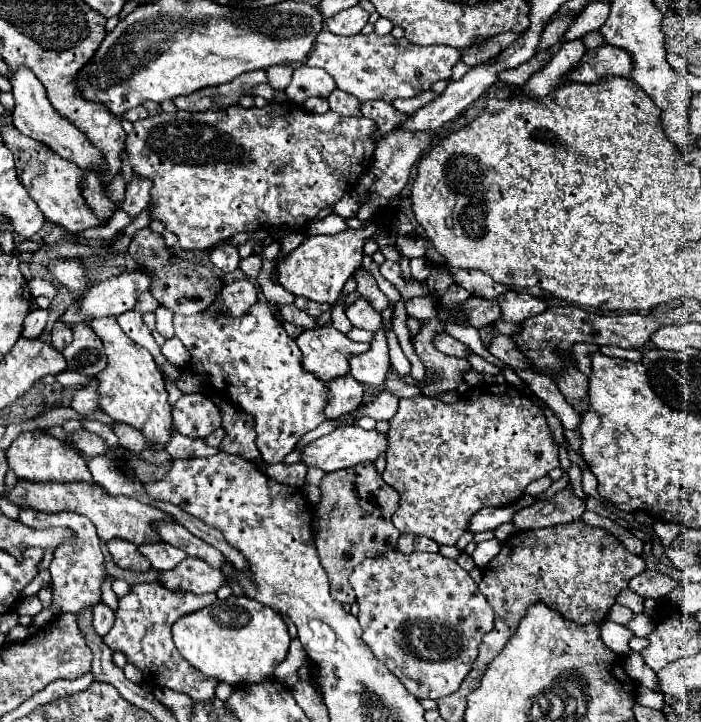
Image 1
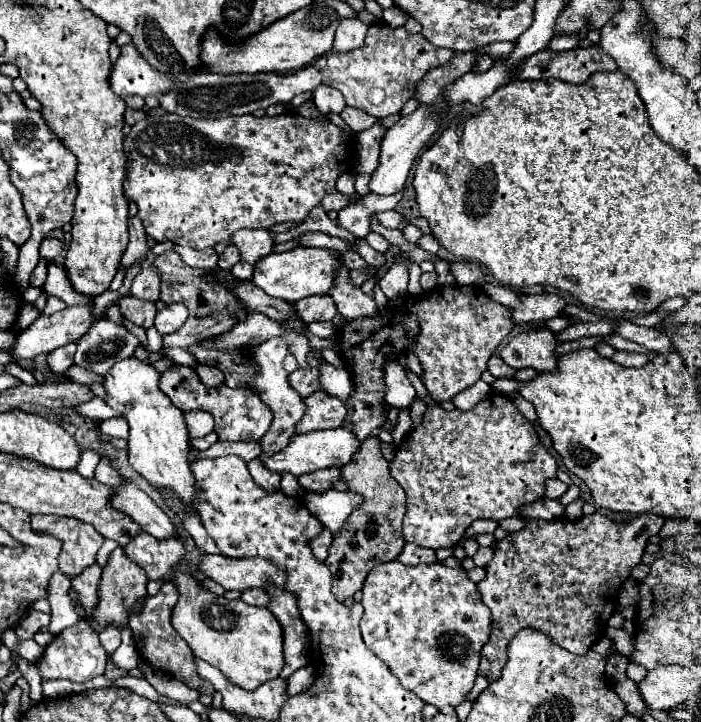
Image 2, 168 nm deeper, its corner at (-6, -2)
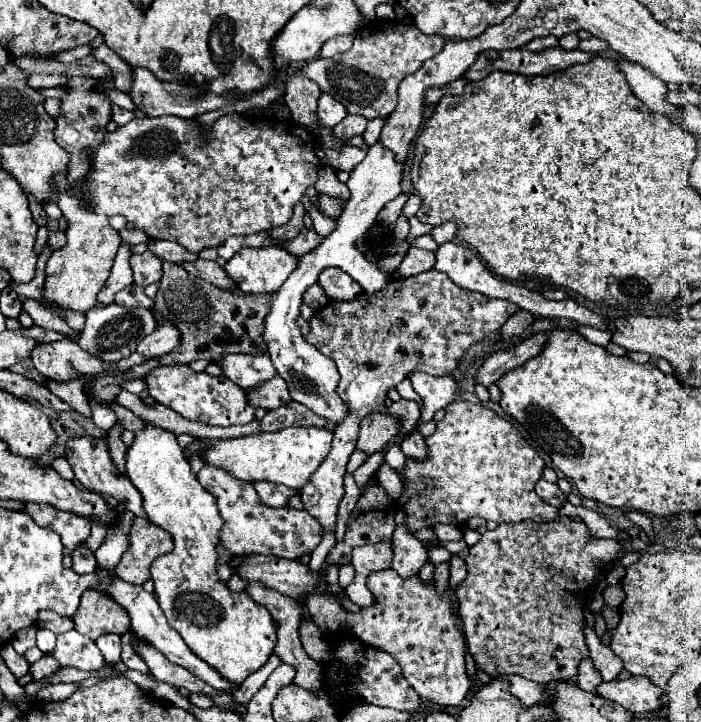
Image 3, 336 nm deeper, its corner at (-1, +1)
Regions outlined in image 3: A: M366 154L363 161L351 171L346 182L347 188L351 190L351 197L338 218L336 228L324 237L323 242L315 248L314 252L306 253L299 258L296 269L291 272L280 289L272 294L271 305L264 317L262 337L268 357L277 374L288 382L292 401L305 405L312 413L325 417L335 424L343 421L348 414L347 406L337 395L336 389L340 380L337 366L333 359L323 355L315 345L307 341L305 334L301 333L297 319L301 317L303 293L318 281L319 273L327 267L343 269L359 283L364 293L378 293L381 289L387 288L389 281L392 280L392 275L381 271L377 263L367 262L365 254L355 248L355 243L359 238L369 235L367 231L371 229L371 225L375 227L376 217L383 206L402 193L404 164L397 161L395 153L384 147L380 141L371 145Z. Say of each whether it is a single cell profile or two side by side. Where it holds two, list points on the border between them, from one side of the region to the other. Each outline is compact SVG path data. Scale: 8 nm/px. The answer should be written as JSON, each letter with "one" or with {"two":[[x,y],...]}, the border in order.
{"A":"one"}

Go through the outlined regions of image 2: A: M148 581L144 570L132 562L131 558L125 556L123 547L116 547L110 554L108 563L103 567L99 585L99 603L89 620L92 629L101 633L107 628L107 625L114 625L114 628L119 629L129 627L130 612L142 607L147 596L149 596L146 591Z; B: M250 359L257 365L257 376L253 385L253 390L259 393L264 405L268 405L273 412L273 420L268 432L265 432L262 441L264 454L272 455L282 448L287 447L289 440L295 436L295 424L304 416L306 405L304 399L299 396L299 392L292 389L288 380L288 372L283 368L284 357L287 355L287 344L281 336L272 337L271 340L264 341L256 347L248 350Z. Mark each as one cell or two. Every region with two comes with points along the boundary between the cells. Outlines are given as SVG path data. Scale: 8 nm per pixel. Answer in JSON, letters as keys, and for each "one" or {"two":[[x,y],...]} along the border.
{"A":"one","B":"one"}

